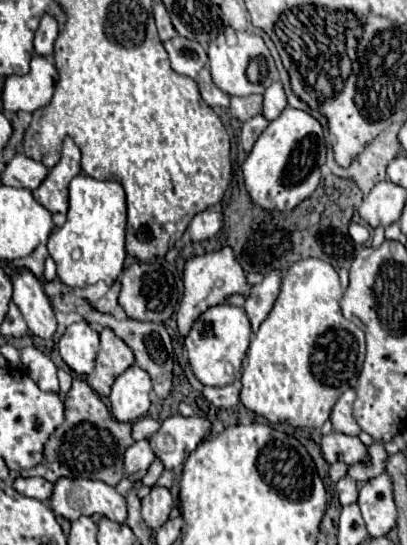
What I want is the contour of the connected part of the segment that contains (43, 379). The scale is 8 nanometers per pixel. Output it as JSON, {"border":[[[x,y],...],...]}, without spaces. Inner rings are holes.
{"border":[[[23,347],[21,361],[25,365],[25,371],[39,385],[41,391],[55,391],[55,393],[59,391],[57,367],[45,353],[41,353],[35,347]]]}

